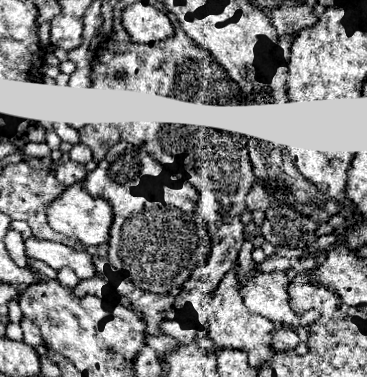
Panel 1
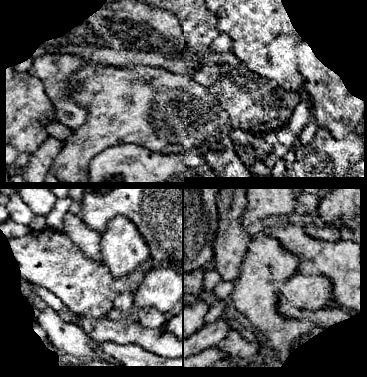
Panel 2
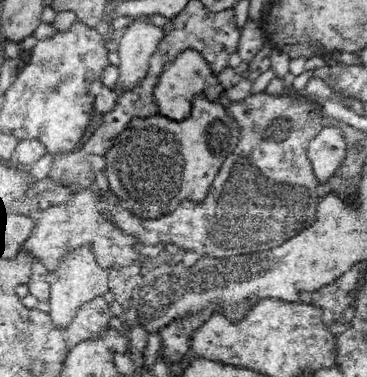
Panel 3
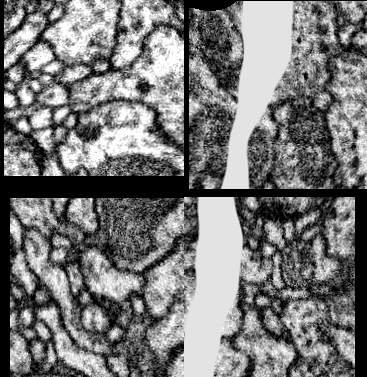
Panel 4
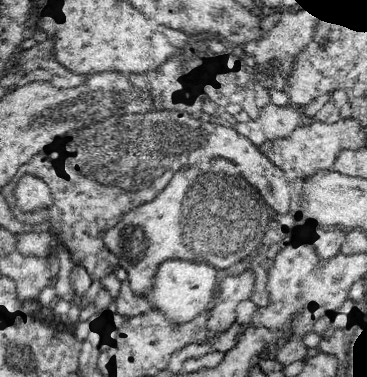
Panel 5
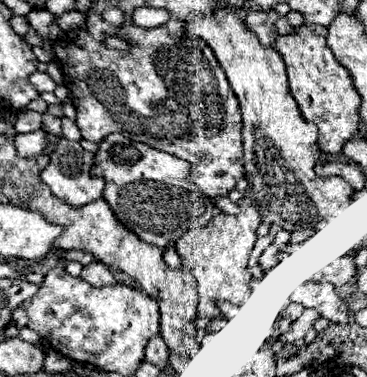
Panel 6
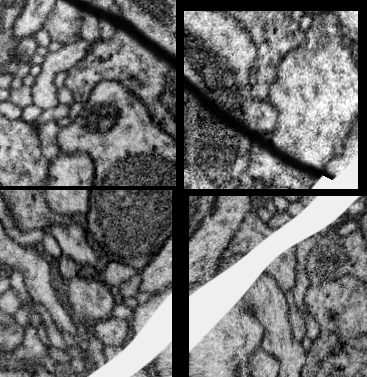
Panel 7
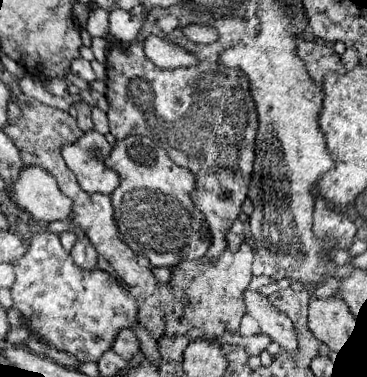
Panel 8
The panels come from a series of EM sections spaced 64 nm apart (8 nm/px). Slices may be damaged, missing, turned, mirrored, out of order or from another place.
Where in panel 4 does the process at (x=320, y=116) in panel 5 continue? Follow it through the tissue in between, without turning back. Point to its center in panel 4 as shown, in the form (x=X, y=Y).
(x=271, y=320)

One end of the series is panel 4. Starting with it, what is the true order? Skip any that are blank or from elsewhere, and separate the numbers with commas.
4, 2, 7, 5, 1, 3, 8, 6

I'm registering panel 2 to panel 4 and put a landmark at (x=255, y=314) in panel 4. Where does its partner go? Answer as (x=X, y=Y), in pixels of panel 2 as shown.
(x=298, y=237)

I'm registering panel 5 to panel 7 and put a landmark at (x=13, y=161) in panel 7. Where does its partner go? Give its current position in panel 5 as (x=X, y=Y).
(x=157, y=344)

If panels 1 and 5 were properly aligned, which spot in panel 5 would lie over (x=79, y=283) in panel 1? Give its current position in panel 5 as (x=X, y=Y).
(x=253, y=296)

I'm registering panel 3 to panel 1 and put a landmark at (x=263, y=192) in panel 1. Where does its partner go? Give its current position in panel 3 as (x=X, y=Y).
(x=196, y=270)

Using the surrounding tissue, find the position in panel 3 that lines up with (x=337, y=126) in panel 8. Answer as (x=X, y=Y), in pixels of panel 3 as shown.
(x=268, y=322)

